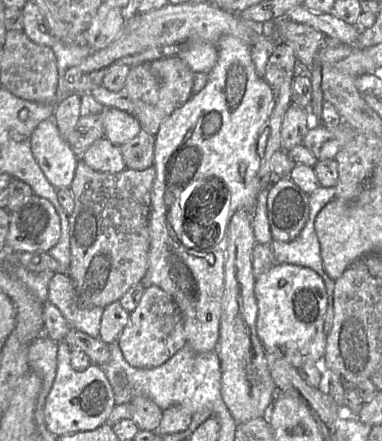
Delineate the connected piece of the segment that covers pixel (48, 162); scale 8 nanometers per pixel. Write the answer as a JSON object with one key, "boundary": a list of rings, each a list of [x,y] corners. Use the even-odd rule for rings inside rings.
{"boundary":[[[54,120],[38,124],[31,136],[31,150],[49,183],[56,189],[69,188],[79,158],[58,130]]]}

